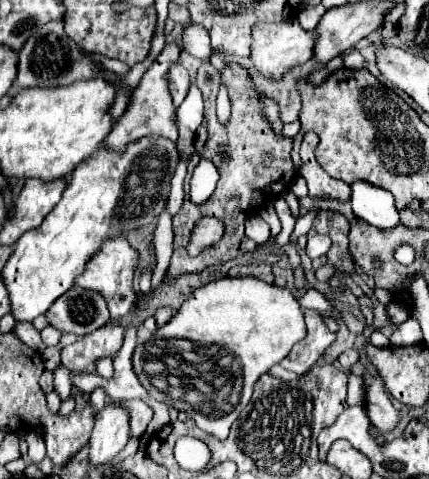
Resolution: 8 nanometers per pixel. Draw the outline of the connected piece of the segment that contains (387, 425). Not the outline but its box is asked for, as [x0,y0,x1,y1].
[365,373,399,432]

